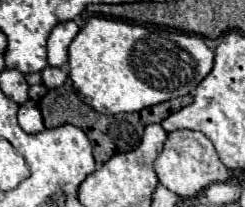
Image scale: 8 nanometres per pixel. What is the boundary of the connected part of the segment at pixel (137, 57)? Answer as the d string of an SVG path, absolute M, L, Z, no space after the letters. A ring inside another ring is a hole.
M89 18L87 24L77 32L69 46L69 78L79 98L101 114L119 114L119 112L139 112L153 104L193 94L197 84L213 68L213 52L205 46L201 36L183 34L163 26L139 26L113 18Z

